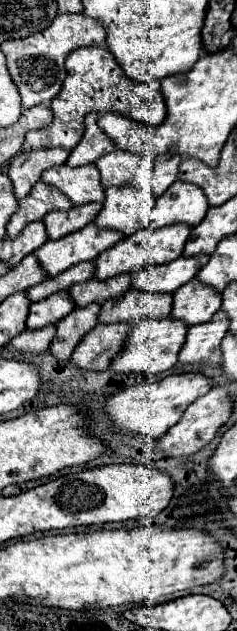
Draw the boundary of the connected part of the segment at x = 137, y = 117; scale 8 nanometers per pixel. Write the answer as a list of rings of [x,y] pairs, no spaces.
[[[79,47],[69,53],[65,61],[67,77],[63,81],[63,87],[59,95],[51,101],[51,109],[55,113],[53,123],[39,131],[29,131],[23,143],[23,151],[33,149],[51,149],[51,147],[63,147],[73,149],[81,137],[83,137],[83,119],[91,111],[111,113],[121,111],[125,117],[133,121],[143,121],[147,125],[161,125],[165,119],[165,101],[159,87],[153,87],[151,83],[137,83],[131,81],[123,69],[117,65],[113,53],[107,47]]]

